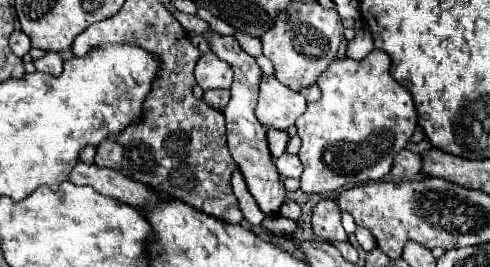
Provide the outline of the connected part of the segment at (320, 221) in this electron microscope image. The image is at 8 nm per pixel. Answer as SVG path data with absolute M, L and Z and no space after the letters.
M322 199L312 209L312 229L322 241L346 241L348 235L340 223L340 209L332 199Z

